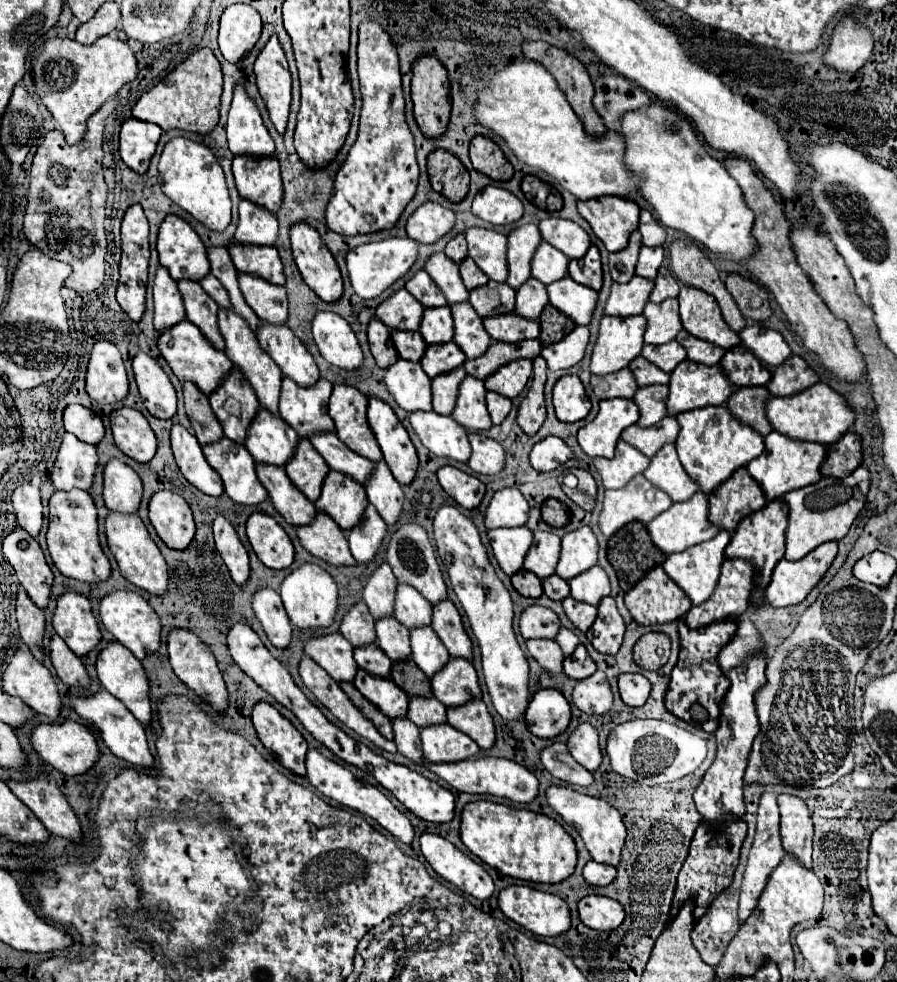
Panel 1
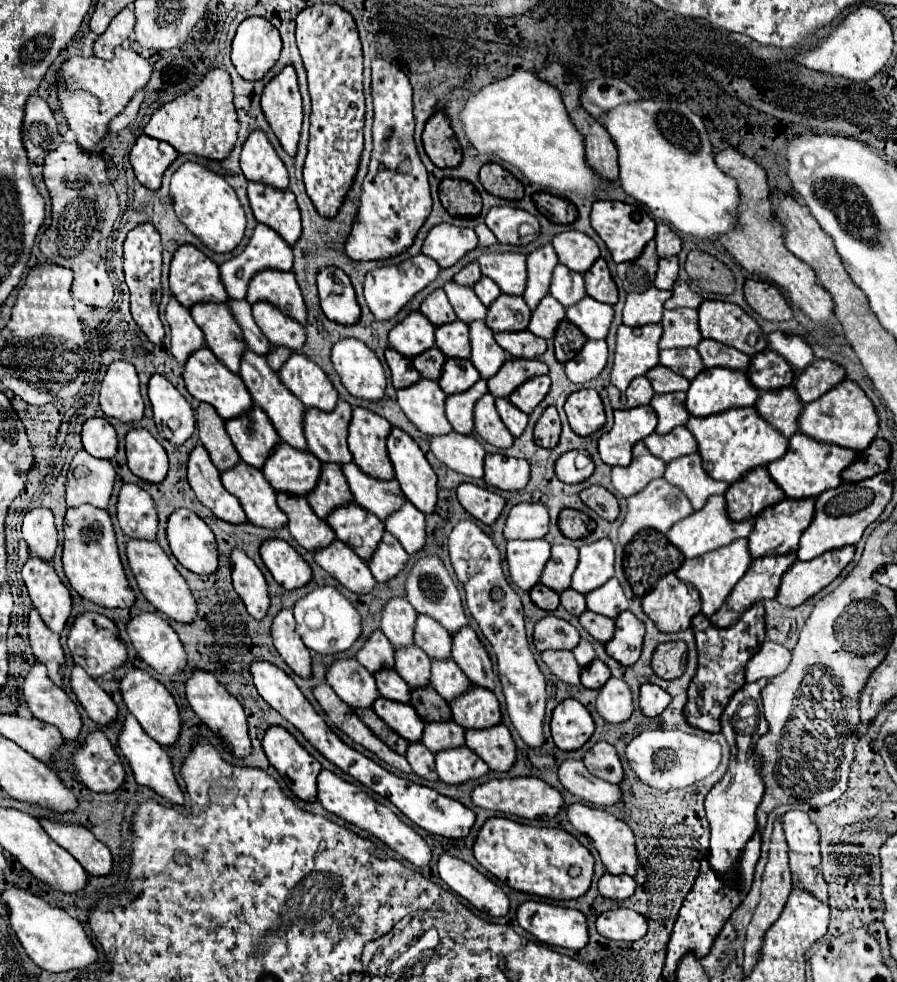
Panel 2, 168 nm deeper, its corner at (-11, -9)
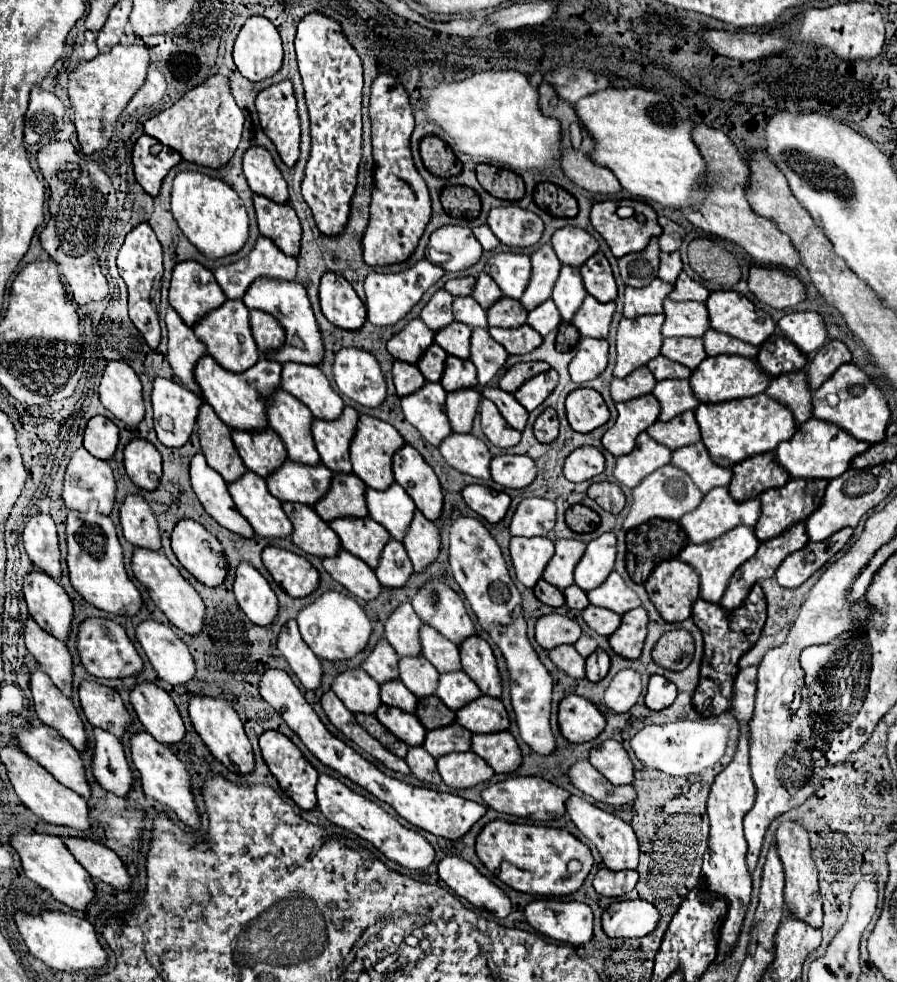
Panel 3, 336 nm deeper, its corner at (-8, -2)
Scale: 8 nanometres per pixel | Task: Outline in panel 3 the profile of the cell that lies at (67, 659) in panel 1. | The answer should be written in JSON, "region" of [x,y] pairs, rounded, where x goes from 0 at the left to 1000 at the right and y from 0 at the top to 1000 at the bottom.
{"region":[[[93,693],[88,698],[88,712],[90,712],[95,730],[104,740],[113,740],[135,751],[139,744],[139,738],[146,736],[146,730],[133,706],[124,700],[110,698],[106,693]]]}

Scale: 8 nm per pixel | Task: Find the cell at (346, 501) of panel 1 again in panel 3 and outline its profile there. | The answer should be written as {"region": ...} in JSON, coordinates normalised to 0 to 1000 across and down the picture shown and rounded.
{"region":[[[378,526],[371,529],[367,537],[378,545],[380,557],[405,569],[414,579],[420,577],[423,563],[436,549],[434,541],[414,526]]]}

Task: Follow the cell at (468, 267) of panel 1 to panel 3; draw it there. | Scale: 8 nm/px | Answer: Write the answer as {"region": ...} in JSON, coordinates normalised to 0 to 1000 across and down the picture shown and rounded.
{"region":[[[534,278],[532,288],[530,288],[530,294],[527,294],[530,307],[532,307],[538,315],[545,315],[559,300],[561,300],[561,298],[559,298],[559,294],[554,292],[554,288],[552,288],[543,278]]]}

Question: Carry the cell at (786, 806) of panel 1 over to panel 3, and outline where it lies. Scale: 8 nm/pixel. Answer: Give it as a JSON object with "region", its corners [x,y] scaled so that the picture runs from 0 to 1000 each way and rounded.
{"region":[[[873,836],[866,844],[866,865],[875,887],[875,920],[880,928],[891,936],[897,936],[906,944],[915,944],[918,928],[915,928],[915,909],[913,909],[913,897],[911,897],[911,881],[904,873],[902,863],[902,846],[889,838],[889,836]]]}

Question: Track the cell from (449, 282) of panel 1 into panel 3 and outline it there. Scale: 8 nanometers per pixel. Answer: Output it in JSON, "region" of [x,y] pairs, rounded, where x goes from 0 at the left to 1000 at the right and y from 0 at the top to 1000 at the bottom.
{"region":[[[525,300],[505,304],[505,321],[507,321],[507,327],[521,329],[523,333],[538,333],[538,335],[543,335],[541,315]]]}

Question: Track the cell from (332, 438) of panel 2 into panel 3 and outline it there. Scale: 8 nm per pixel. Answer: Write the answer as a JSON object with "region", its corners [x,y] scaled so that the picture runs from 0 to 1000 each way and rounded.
{"region":[[[385,414],[382,421],[371,429],[349,427],[347,439],[351,455],[358,463],[358,471],[373,482],[391,482],[389,451],[396,441],[400,421],[394,414]]]}

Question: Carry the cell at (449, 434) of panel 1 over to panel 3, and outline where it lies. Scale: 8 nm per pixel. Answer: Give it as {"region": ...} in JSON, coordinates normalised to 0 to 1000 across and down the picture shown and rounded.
{"region":[[[503,441],[489,453],[494,467],[514,482],[532,488],[547,488],[545,469],[547,461],[543,453],[525,441]]]}

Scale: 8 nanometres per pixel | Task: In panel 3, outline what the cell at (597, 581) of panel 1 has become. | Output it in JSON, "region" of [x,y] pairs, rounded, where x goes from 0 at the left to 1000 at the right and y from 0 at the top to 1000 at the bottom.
{"region":[[[683,581],[674,594],[670,594],[668,598],[654,602],[654,608],[661,616],[666,618],[674,618],[674,620],[681,620],[690,626],[708,620],[715,616],[712,608],[708,602],[703,602],[697,592],[692,590],[692,586],[688,581]]]}

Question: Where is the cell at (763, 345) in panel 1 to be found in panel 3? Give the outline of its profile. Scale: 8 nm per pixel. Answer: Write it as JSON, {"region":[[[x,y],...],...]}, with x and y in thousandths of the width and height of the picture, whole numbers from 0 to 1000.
{"region":[[[880,319],[866,327],[866,333],[875,345],[880,345],[893,359],[909,359],[922,345],[918,325],[911,319]]]}

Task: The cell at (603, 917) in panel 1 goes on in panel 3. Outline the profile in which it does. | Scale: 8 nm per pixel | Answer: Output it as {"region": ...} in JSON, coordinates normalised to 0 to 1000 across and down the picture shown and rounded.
{"region":[[[688,918],[672,928],[672,948],[679,954],[719,954],[735,940],[735,928],[724,918]]]}

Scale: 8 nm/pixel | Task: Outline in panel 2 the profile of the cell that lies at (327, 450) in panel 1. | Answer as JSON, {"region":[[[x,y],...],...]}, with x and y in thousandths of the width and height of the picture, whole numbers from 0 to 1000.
{"region":[[[395,470],[381,475],[381,481],[390,493],[397,513],[417,523],[426,532],[433,527],[433,523],[439,523],[453,511],[441,489],[428,491],[406,485],[406,481],[401,481],[401,477]]]}

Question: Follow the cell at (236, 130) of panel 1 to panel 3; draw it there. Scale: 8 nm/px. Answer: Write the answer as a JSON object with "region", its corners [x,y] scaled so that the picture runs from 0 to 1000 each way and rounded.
{"region":[[[282,148],[273,154],[271,176],[282,197],[295,199],[309,207],[320,207],[320,186],[295,150]]]}

